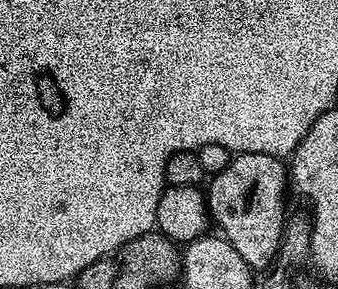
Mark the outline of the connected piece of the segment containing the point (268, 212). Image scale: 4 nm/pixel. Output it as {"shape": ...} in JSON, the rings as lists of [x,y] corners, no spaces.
{"shape":[[[259,152],[237,153],[220,170],[220,174],[209,177],[210,189],[205,189],[206,207],[211,221],[218,223],[217,231],[221,233],[227,242],[244,258],[244,262],[252,270],[265,269],[266,260],[273,261],[278,255],[278,246],[282,243],[282,230],[288,219],[288,207],[286,208],[286,192],[288,196],[288,168],[279,157],[272,154],[260,154]]]}

